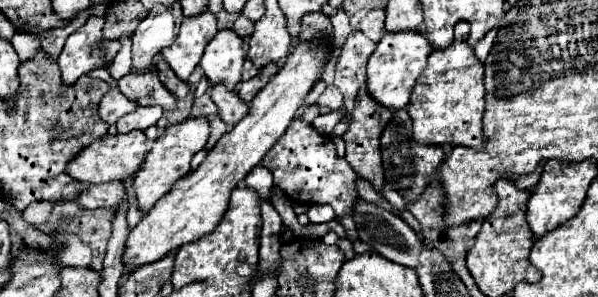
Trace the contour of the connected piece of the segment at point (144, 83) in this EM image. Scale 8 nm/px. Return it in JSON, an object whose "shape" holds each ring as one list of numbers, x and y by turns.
{"shape":[[153,69,145,73,129,73,119,79,121,93,139,105,159,105,167,113,177,107,177,99,161,85,157,73]]}

